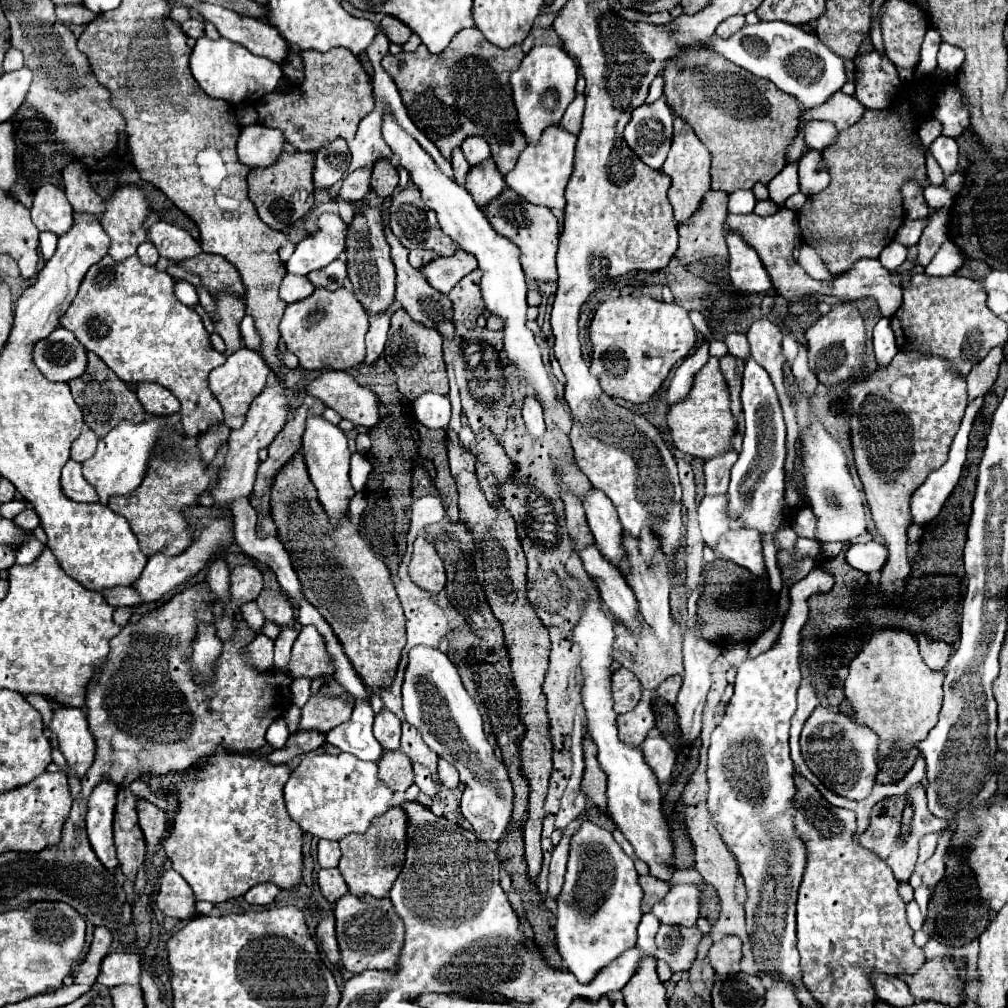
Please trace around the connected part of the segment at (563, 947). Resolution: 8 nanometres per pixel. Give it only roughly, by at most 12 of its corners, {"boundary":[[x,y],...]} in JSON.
{"boundary":[[583,821],[557,899],[579,983],[635,947],[643,891],[611,831]]}

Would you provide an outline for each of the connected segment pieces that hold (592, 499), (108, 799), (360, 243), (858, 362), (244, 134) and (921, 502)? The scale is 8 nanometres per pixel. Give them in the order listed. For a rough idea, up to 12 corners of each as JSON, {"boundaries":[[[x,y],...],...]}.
{"boundaries":[[[591,487],[583,495],[597,547],[619,567],[625,551],[615,505]],[[101,781],[87,799],[85,831],[99,861],[119,865],[113,813],[119,785]],[[379,197],[365,199],[347,235],[353,291],[367,315],[395,301],[395,267]],[[837,303],[805,331],[809,367],[837,385],[863,373],[865,323]],[[257,123],[242,127],[236,151],[247,167],[271,167],[285,135]],[[983,395],[969,401],[947,463],[911,495],[911,519],[937,517],[959,483]]]}

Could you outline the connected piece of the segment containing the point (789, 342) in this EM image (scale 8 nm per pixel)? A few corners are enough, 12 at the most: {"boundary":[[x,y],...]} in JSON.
{"boundary":[[784,335],[782,350],[787,363],[797,357],[797,342]]}

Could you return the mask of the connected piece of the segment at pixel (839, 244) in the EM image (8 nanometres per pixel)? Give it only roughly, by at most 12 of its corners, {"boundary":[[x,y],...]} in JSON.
{"boundary":[[897,107],[823,151],[831,183],[797,213],[831,275],[877,259],[927,185]]}

